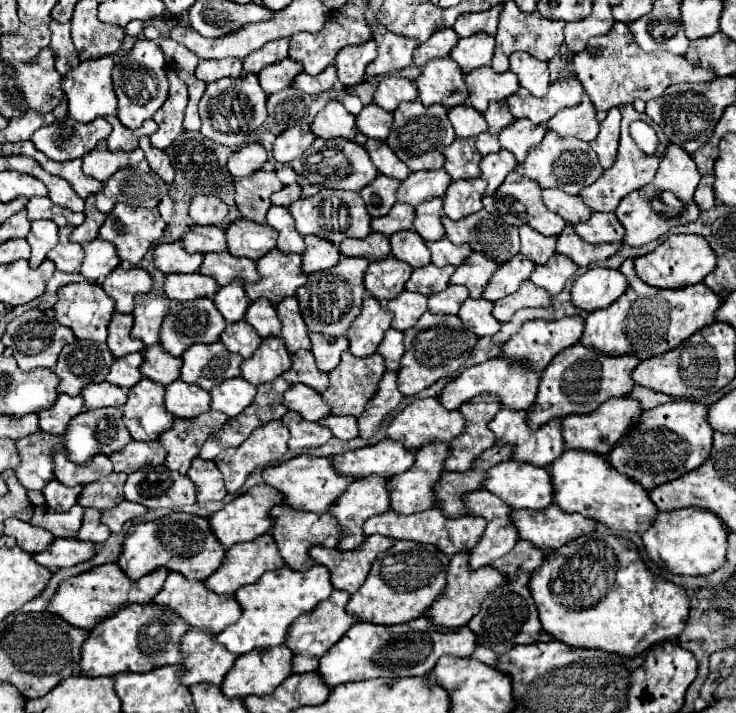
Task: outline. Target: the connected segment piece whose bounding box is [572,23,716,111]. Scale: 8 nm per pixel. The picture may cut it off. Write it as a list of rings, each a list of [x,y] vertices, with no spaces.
[[[614,23],[610,33],[592,37],[584,51],[574,53],[572,65],[584,85],[584,91],[590,95],[596,111],[608,111],[620,103],[632,103],[636,99],[650,101],[664,93],[672,83],[706,83],[716,79],[712,69],[702,69],[688,63],[682,55],[674,53],[636,53],[630,55],[630,43],[634,43],[628,25]]]

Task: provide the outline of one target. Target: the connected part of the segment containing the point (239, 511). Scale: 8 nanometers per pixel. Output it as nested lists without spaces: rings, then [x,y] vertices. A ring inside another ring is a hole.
[[[256,485],[250,487],[244,495],[238,495],[234,501],[230,501],[228,505],[224,505],[220,511],[216,511],[208,521],[210,521],[210,529],[212,533],[216,533],[216,539],[224,545],[224,549],[232,547],[234,543],[242,543],[242,541],[252,541],[264,533],[268,533],[274,525],[274,521],[270,519],[270,509],[274,505],[278,505],[282,501],[282,495],[272,489],[270,485]]]

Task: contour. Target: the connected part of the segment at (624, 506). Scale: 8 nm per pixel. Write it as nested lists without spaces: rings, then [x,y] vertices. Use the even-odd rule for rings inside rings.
[[[566,449],[566,453],[552,461],[548,473],[552,477],[554,489],[552,503],[558,505],[564,513],[580,513],[588,519],[594,519],[596,523],[606,525],[608,529],[630,531],[638,535],[642,535],[658,515],[658,509],[650,501],[648,493],[640,485],[612,469],[612,465],[608,465],[602,455]]]

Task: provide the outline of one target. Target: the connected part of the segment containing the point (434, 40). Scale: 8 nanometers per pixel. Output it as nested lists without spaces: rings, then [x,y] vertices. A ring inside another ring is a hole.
[[[440,29],[426,43],[418,45],[418,49],[414,53],[414,65],[422,67],[426,61],[430,61],[434,57],[448,57],[448,53],[452,51],[452,47],[456,43],[458,43],[458,35],[454,29]]]

